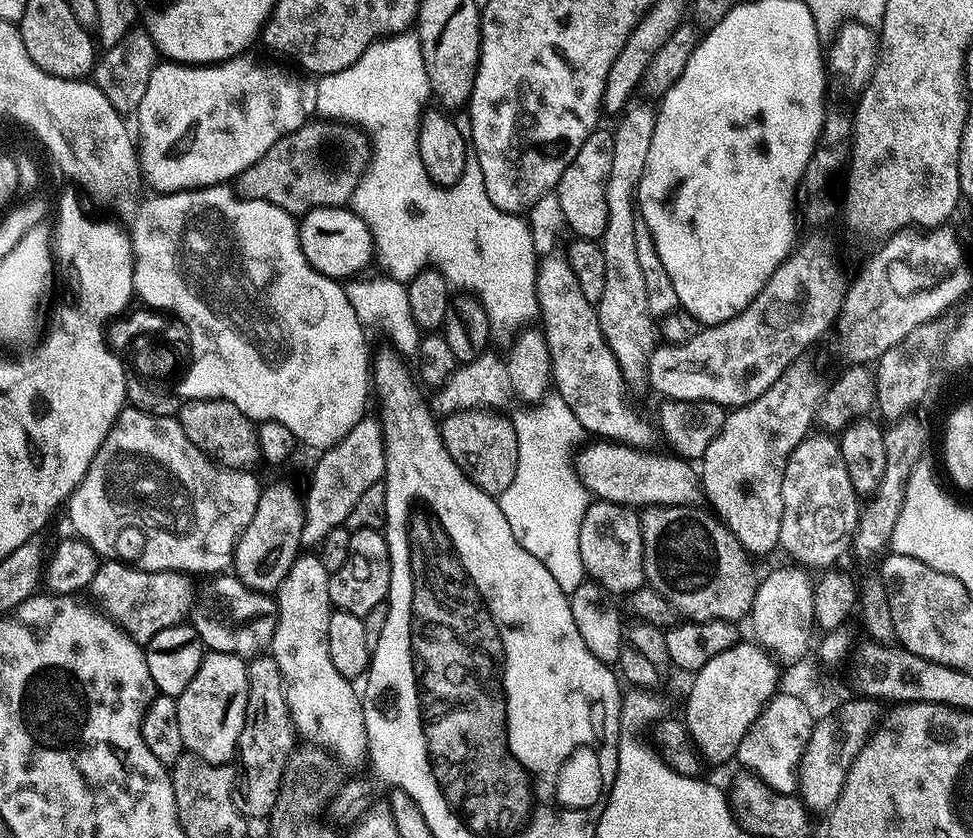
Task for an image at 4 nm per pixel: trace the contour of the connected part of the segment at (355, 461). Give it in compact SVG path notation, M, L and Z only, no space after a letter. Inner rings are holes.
M365 418L356 423L354 430L346 434L334 445L333 448L325 448L319 453L320 461L312 472L312 481L308 484L308 496L303 497L304 502L304 525L302 526L301 545L305 549L315 549L330 534L330 530L347 525L348 508L354 510L352 500L358 502L356 496L362 498L362 493L370 486L381 483L384 479L384 437L380 430L380 421L376 418Z

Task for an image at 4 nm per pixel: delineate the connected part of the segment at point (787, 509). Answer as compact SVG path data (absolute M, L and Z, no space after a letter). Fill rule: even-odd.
M810 434L789 454L782 478L782 534L779 547L788 556L793 556L797 565L805 569L828 570L835 560L840 560L852 546L852 535L860 523L861 501L854 486L850 486L850 474L846 474L846 462L842 462L839 443L828 434Z

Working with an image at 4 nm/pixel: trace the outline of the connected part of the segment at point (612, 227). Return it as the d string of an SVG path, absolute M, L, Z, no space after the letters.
M633 103L624 109L616 128L611 129L614 138L614 154L610 162L610 174L606 186L606 230L598 243L602 250L602 258L606 258L606 290L602 290L602 298L596 305L598 322L614 358L618 362L618 370L622 374L625 385L636 392L648 392L648 363L652 352L658 347L658 324L650 314L650 306L646 302L646 281L636 257L634 230L638 223L638 208L634 203L636 188L646 166L646 158L650 155L650 142L654 139L654 122L656 113L652 106Z

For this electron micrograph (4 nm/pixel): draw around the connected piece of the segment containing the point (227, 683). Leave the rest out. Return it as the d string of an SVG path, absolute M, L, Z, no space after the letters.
M205 651L194 678L176 697L178 726L182 729L185 749L211 764L229 763L237 755L238 738L245 724L247 697L248 666L245 657Z

